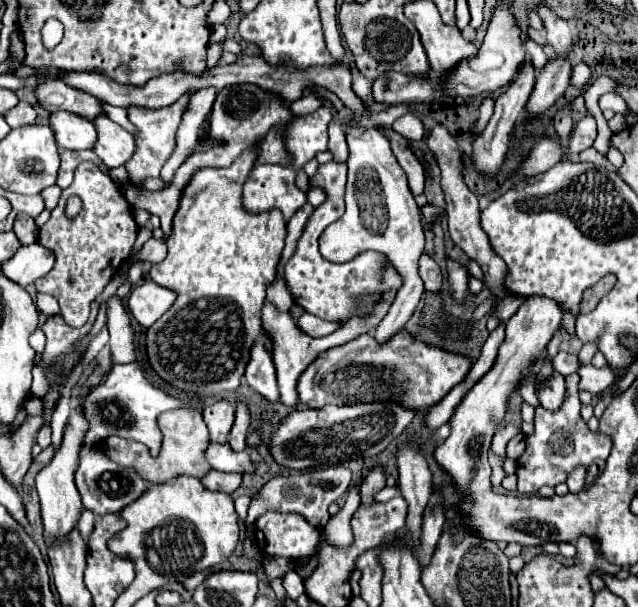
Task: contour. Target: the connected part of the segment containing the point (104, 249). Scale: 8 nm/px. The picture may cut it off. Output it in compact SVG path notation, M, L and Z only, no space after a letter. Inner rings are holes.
M91 161L79 163L73 183L63 191L59 205L51 213L51 219L39 229L39 243L49 247L57 261L45 277L35 281L37 291L57 297L67 325L83 327L89 317L89 303L99 297L107 281L129 259L135 239L135 219L117 185L107 181L107 175L103 175ZM71 195L77 195L83 203L75 217L65 215L65 205Z

